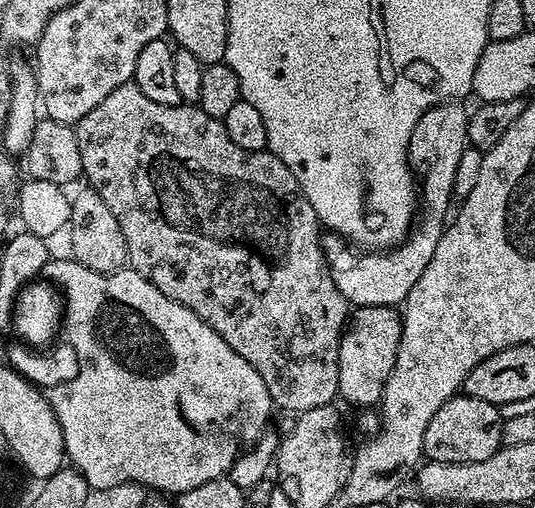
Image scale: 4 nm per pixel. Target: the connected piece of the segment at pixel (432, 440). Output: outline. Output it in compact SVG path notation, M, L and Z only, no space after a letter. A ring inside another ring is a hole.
M456 395L429 419L425 427L425 443L423 456L427 461L441 463L481 463L481 459L489 459L503 445L502 427L505 420L500 406L485 403L485 399L473 399L466 395Z

